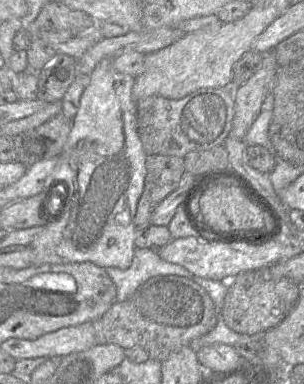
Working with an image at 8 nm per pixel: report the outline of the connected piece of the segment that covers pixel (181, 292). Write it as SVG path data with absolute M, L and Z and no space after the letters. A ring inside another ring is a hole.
M176 275L155 276L143 283L127 300L115 302L109 310L94 322L97 345L115 344L126 349L144 348L150 359L164 361L175 351L188 346L194 339L210 332L217 323L215 305L204 288L195 280ZM158 319L157 328L149 325L150 320Z

